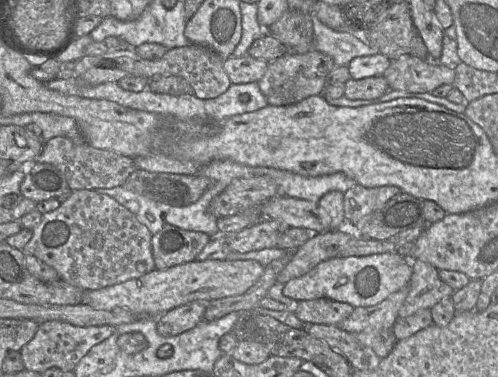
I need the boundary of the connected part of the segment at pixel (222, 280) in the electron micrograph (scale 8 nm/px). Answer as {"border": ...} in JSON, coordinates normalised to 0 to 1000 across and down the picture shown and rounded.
{"border":[[[388,690],[335,714],[307,719],[245,751],[169,772],[165,804],[195,822],[247,817],[275,844],[317,841],[388,798],[422,801],[486,782],[524,735],[532,706],[510,690]]]}

